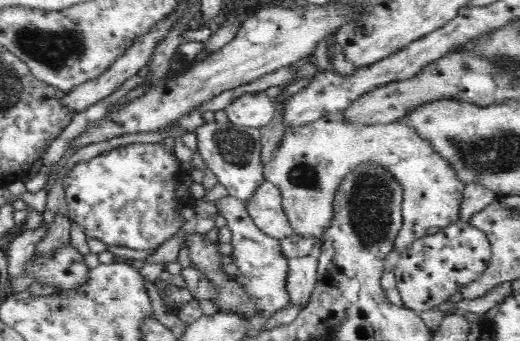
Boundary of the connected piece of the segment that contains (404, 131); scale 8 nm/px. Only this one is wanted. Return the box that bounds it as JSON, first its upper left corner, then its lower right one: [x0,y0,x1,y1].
[265,110,466,254]

